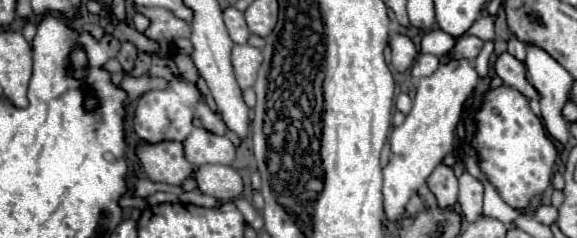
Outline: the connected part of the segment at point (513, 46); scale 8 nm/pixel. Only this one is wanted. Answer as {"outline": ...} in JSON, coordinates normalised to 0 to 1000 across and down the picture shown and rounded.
{"outline":[[[887,151],[887,160],[880,168],[880,227],[887,227],[894,252],[908,261],[908,244],[912,244],[912,185],[898,176],[898,168]]]}

